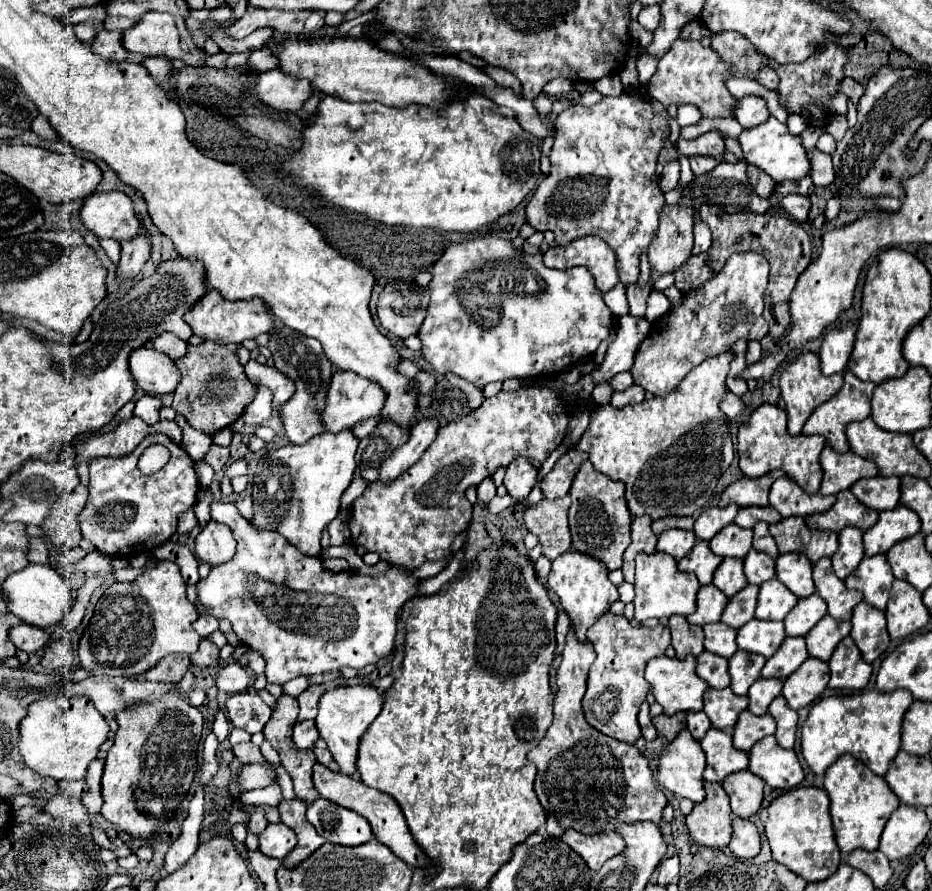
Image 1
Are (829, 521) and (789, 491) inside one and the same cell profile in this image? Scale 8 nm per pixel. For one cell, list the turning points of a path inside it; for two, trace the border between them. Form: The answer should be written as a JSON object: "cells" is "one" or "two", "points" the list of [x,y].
{"cells":"two","points":[[805,519],[810,515],[825,513],[826,511],[829,511],[836,502],[836,496]]}

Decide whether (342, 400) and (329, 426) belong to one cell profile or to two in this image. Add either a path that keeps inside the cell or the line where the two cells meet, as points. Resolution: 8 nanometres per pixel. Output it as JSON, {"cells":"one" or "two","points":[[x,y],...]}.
{"cells":"one","points":[[330,426]]}

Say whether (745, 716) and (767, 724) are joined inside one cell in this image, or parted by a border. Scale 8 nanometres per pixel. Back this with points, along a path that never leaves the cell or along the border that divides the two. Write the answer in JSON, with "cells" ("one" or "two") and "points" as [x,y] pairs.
{"cells":"one","points":[[756,722]]}

